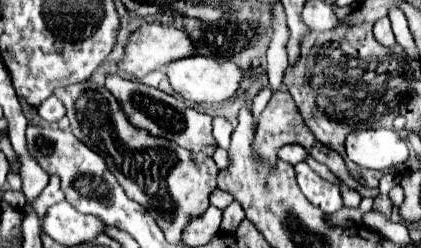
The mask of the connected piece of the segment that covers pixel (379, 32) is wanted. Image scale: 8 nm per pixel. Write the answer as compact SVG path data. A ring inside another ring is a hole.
M383 17L375 23L373 34L382 46L392 47L396 44L395 36L391 28L391 21L388 17Z

